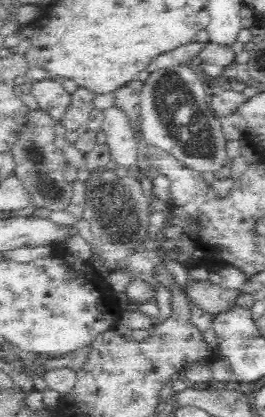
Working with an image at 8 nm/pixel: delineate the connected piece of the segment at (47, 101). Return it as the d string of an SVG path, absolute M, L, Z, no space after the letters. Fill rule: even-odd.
M40 80L32 83L30 93L40 106L40 111L48 115L54 123L62 122L72 103L72 94L56 80Z

